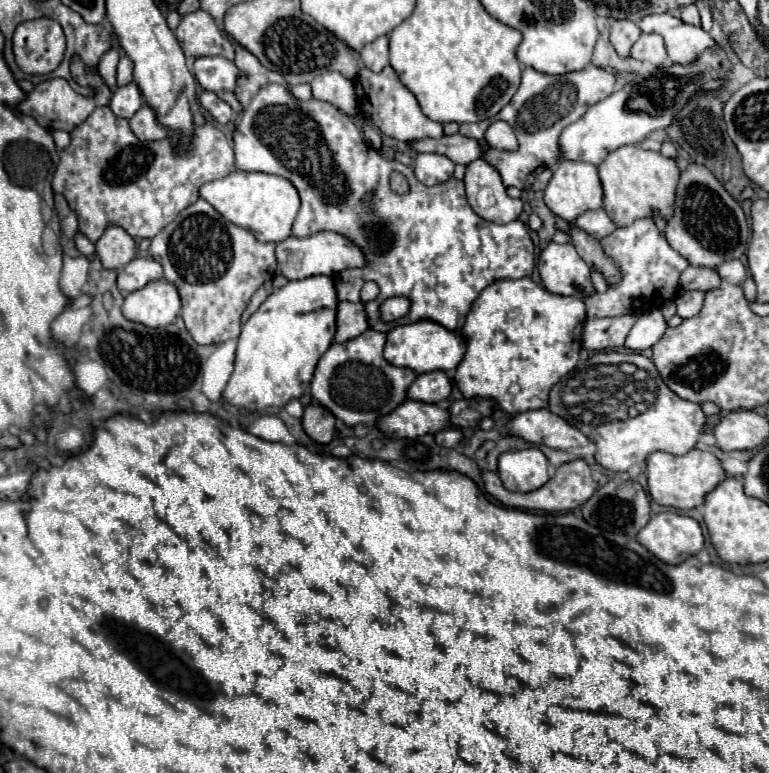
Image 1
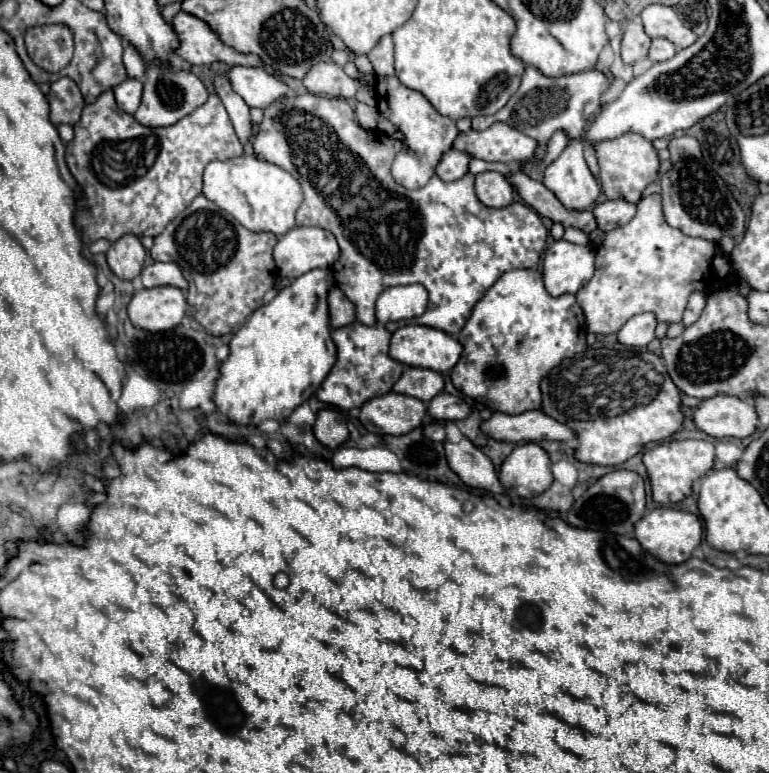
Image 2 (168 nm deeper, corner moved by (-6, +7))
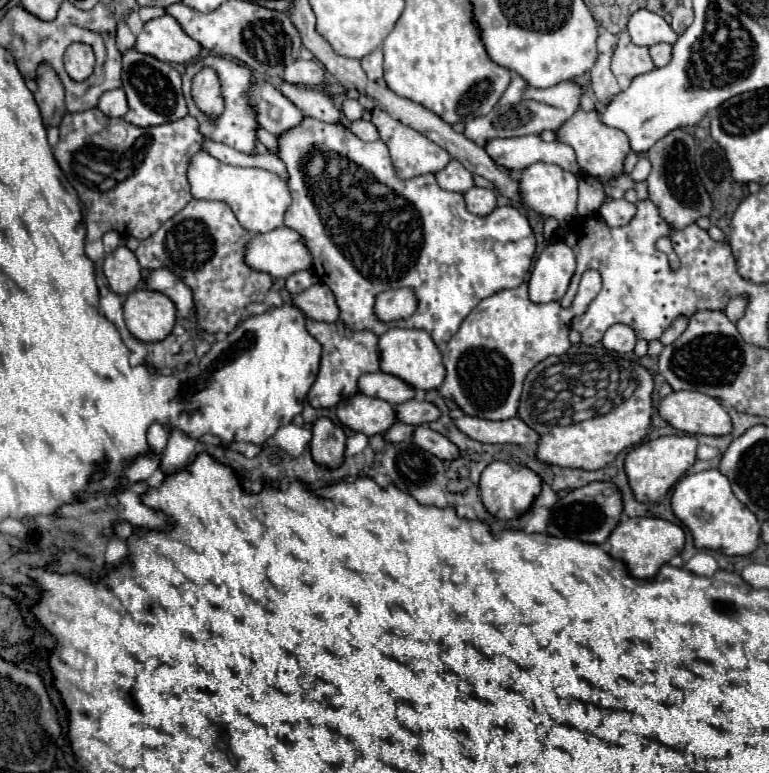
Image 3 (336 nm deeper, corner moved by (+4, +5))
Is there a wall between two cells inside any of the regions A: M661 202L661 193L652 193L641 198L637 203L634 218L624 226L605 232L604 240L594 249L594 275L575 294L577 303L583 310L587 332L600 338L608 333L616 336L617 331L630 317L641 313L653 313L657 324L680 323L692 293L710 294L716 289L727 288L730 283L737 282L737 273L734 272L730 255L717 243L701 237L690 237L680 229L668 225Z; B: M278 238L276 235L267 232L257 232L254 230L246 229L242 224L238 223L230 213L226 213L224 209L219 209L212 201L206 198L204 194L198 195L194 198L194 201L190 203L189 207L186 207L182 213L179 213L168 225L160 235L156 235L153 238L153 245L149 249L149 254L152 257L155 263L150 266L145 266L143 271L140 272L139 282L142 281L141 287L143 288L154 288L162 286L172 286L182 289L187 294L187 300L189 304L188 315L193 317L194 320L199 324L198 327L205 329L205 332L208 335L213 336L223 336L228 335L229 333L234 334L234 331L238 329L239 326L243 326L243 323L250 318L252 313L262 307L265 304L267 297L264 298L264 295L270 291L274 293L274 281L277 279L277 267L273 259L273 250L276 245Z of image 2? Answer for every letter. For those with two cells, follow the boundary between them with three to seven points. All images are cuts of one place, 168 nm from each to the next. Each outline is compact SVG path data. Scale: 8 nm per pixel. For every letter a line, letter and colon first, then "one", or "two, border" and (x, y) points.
A: one
B: two, border (156, 262), (173, 261), (178, 265), (188, 283), (186, 293)

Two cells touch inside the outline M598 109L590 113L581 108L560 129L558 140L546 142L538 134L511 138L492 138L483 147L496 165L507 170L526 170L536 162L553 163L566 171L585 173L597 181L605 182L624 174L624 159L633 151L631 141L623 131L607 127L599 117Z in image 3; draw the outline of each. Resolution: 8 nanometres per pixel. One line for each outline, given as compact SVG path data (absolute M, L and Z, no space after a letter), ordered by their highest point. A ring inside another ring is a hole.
M579 108L574 116L557 130L557 136L558 141L568 143L572 147L582 173L605 182L624 174L624 159L633 148L627 135L623 131L604 125L599 114L598 109L587 113Z
M538 134L492 138L483 147L496 165L507 170L526 170L536 162L553 163L580 175L575 152L563 141L546 142Z

